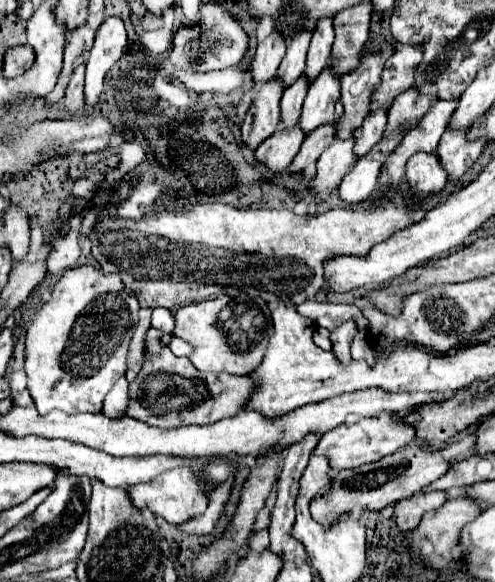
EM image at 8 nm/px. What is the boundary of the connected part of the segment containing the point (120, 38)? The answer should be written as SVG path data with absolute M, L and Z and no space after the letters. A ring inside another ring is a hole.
M107 18L97 30L95 44L89 52L87 70L85 70L85 108L91 110L99 104L99 96L103 92L105 76L111 66L123 56L127 46L127 32L121 18Z

